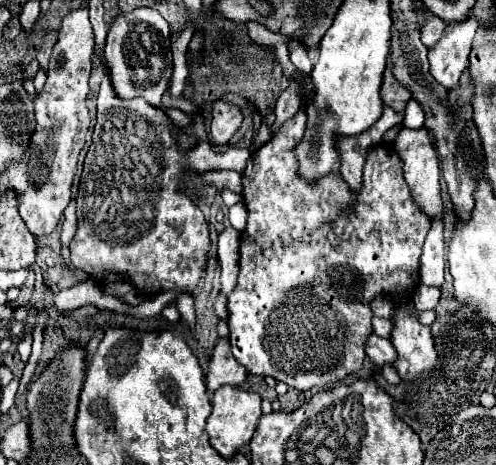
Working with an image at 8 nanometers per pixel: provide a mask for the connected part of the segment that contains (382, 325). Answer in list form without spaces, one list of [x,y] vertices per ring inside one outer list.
[[[373,317],[373,331],[379,337],[389,337],[393,331],[393,323],[391,319],[381,319],[381,317]]]

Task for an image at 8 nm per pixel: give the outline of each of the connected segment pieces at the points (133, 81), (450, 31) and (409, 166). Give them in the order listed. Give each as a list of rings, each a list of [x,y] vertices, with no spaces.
[[[151,7],[133,9],[127,17],[117,17],[111,21],[105,45],[105,61],[111,71],[111,81],[115,91],[123,99],[143,97],[147,103],[161,107],[161,95],[169,85],[173,75],[173,55],[171,55],[171,29],[159,11]]]
[[[477,19],[450,24],[444,29],[439,43],[429,51],[431,75],[439,79],[439,83],[443,83],[445,87],[459,87],[463,62],[468,62],[477,28]]]
[[[403,127],[395,139],[395,151],[403,159],[403,175],[411,189],[413,201],[423,209],[423,213],[433,221],[443,221],[443,201],[441,201],[441,169],[439,169],[439,155],[433,147],[433,141],[425,127],[419,131]]]

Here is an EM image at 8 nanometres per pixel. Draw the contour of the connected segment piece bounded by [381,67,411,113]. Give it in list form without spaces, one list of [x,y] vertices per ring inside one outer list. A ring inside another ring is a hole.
[[[391,67],[385,69],[385,75],[383,75],[383,87],[381,87],[381,99],[385,105],[389,105],[393,111],[397,113],[403,113],[405,111],[405,105],[407,101],[411,99],[411,93],[399,85],[391,73]]]

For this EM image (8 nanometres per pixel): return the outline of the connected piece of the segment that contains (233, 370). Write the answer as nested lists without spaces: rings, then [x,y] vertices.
[[[219,337],[211,355],[209,373],[205,377],[205,385],[209,391],[219,389],[221,385],[239,387],[247,377],[247,369],[231,355],[231,343],[227,337]]]

